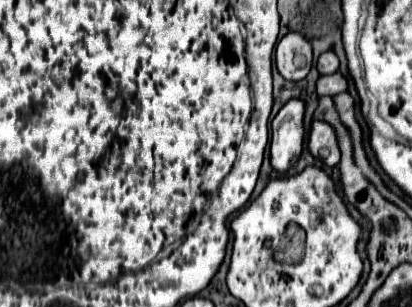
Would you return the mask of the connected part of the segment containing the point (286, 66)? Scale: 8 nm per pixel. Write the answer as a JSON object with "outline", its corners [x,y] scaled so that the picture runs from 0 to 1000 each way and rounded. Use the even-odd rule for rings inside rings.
{"outline":[[[728,107],[689,114],[670,147],[670,218],[694,264],[728,264],[757,218],[752,140]]]}

